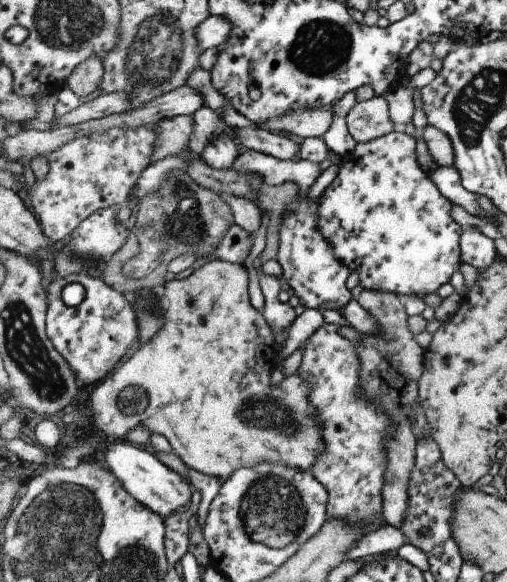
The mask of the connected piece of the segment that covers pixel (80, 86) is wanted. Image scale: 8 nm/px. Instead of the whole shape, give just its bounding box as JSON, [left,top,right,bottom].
[69,58,106,101]

